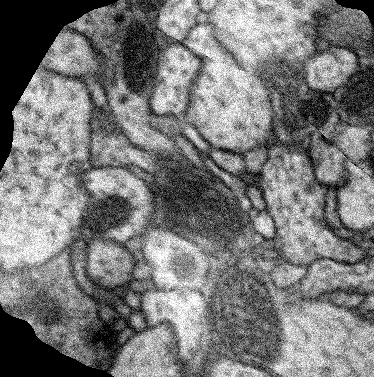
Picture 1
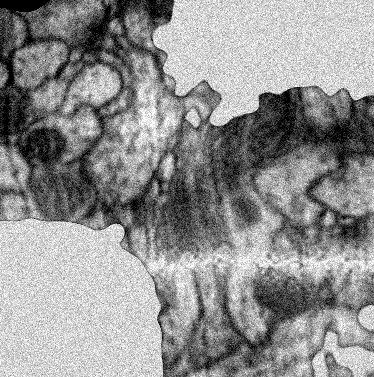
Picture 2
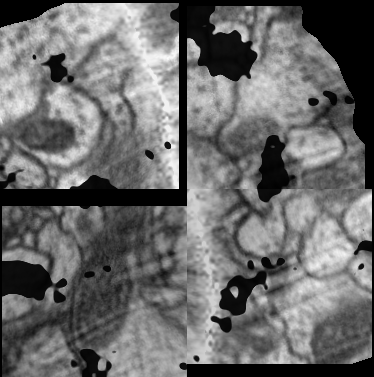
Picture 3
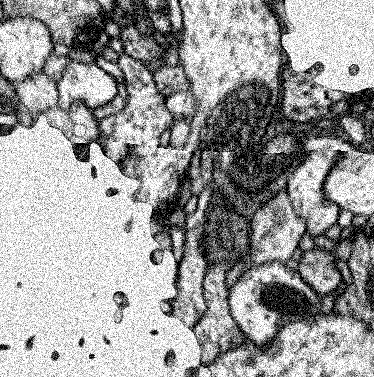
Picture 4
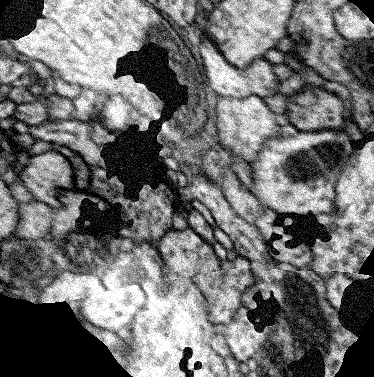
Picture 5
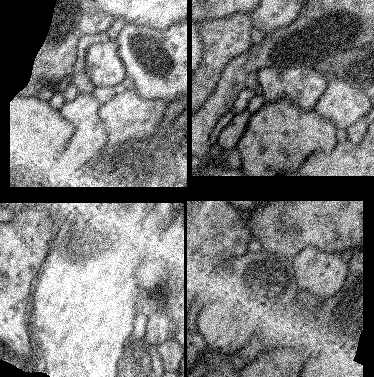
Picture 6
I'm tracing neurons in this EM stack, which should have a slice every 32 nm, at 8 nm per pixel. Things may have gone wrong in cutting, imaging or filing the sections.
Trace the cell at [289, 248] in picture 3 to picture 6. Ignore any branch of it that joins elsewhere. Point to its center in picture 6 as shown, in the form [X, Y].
[253, 348]

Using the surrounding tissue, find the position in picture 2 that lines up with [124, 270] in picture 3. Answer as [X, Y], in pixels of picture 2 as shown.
[205, 149]

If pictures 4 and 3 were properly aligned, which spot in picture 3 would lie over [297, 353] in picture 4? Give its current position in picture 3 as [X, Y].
[15, 81]

